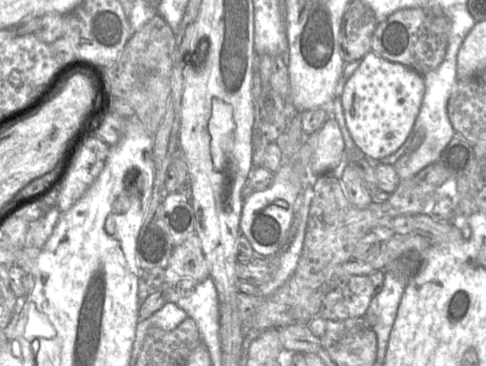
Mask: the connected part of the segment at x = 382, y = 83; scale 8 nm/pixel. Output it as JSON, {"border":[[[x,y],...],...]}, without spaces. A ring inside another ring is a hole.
{"border":[[[369,51],[347,80],[341,95],[346,125],[358,148],[373,160],[395,153],[411,133],[424,95],[425,81],[421,74]]]}

